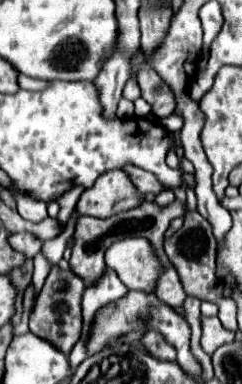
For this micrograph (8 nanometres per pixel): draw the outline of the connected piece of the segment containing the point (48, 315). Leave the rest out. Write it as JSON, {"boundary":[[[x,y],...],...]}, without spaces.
{"boundary":[[[53,266],[37,300],[33,306],[33,312],[29,316],[29,332],[37,334],[39,338],[51,342],[59,352],[69,354],[75,342],[81,338],[81,296],[83,296],[85,284],[75,274],[61,270],[59,266]]]}

